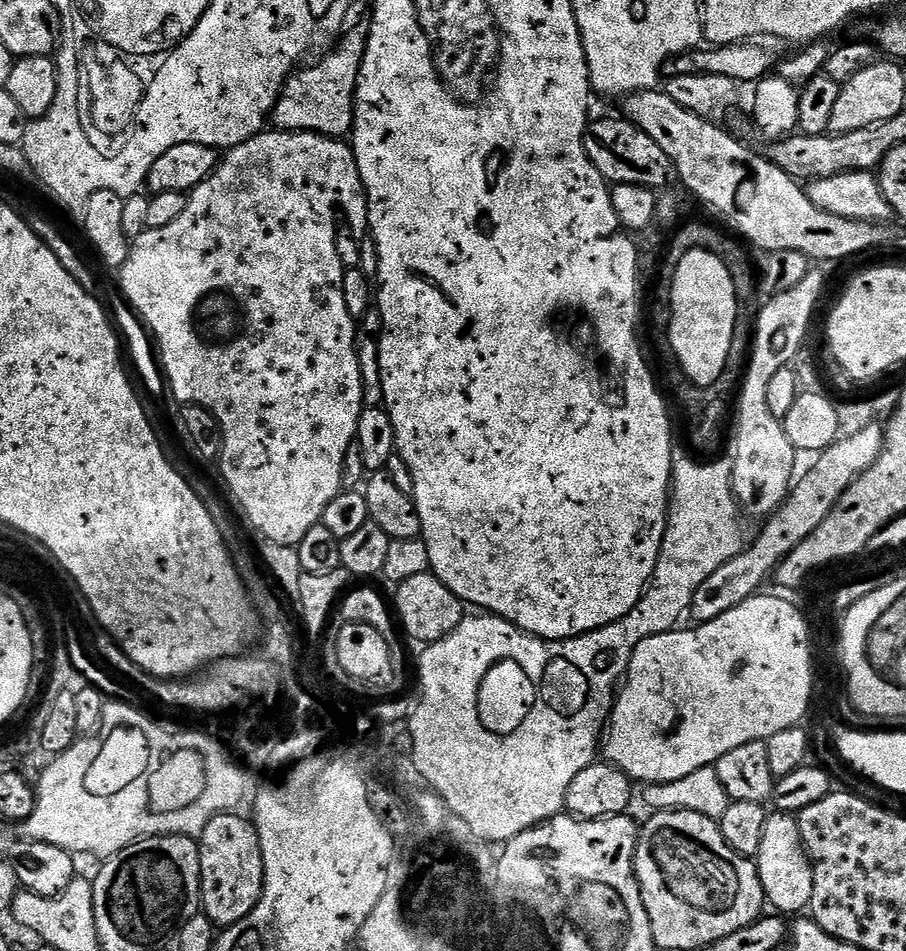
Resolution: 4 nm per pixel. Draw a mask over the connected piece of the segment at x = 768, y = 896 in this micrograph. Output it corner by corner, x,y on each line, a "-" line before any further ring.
769,811
766,827
762,830
762,846
754,863
764,891
764,899
777,913
800,912
809,907
814,894
812,860
804,848
799,819
790,812

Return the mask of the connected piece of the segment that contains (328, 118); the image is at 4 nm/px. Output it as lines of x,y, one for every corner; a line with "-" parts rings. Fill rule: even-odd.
363,31
347,32
343,33
344,41
333,52
326,53
317,64
301,67
289,76
270,117
279,131
317,132
319,136
337,138
351,133
356,117
356,87
368,37

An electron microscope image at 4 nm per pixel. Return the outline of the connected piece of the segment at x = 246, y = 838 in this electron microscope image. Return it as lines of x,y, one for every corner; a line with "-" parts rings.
221,814
212,816
204,828
204,833
198,838
200,846
200,907
203,915
207,916
216,926
236,924
250,910
258,906
264,894
264,863
262,850
258,842
258,834
251,819
243,820
236,814

